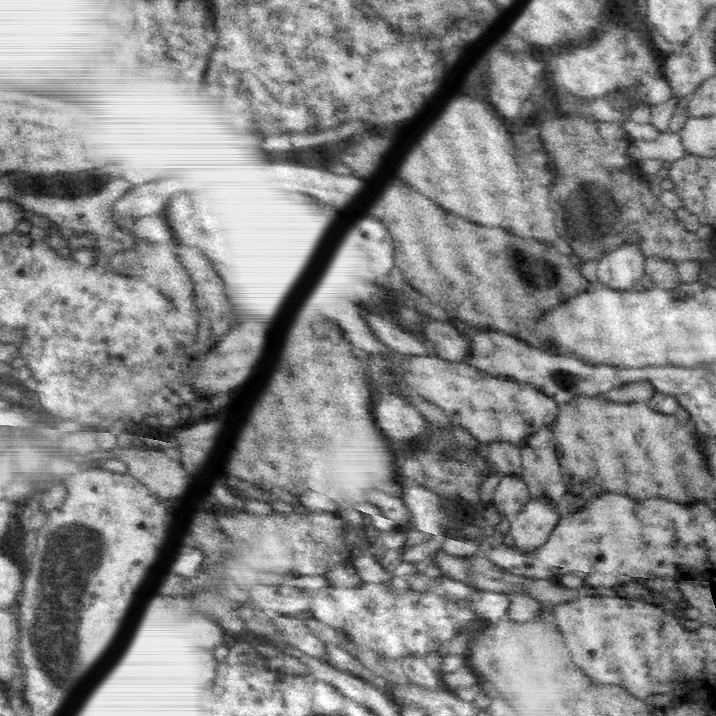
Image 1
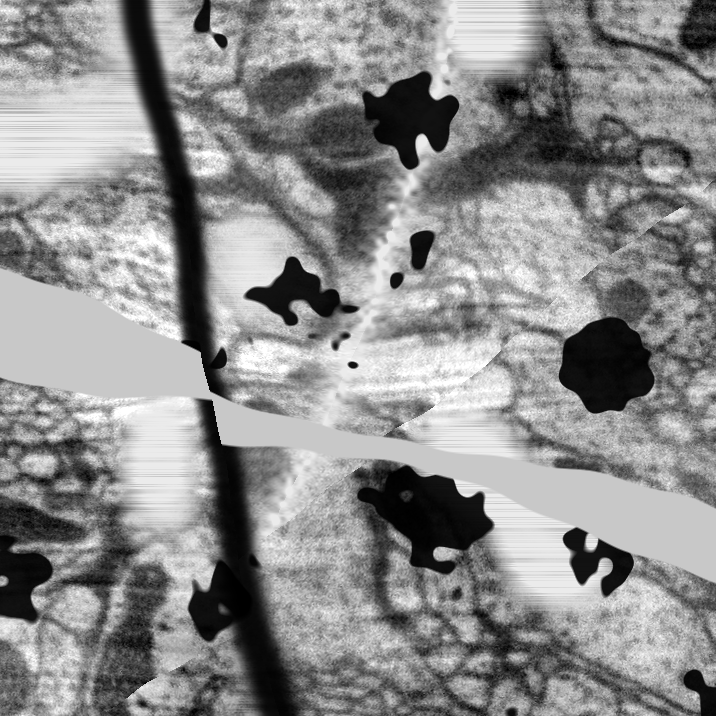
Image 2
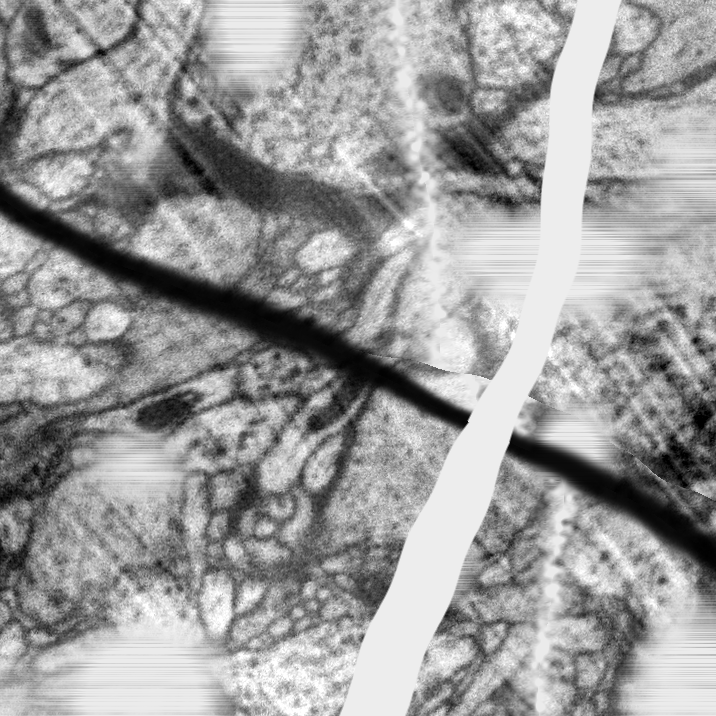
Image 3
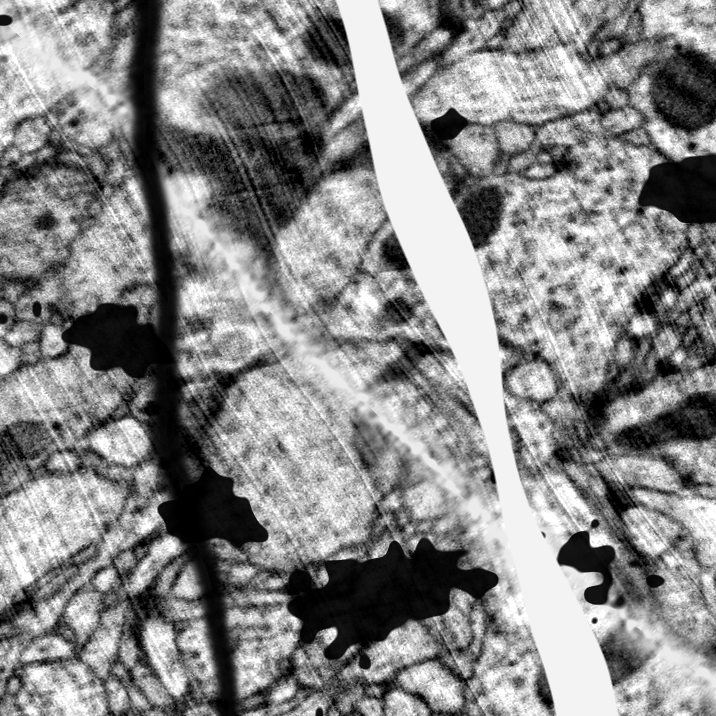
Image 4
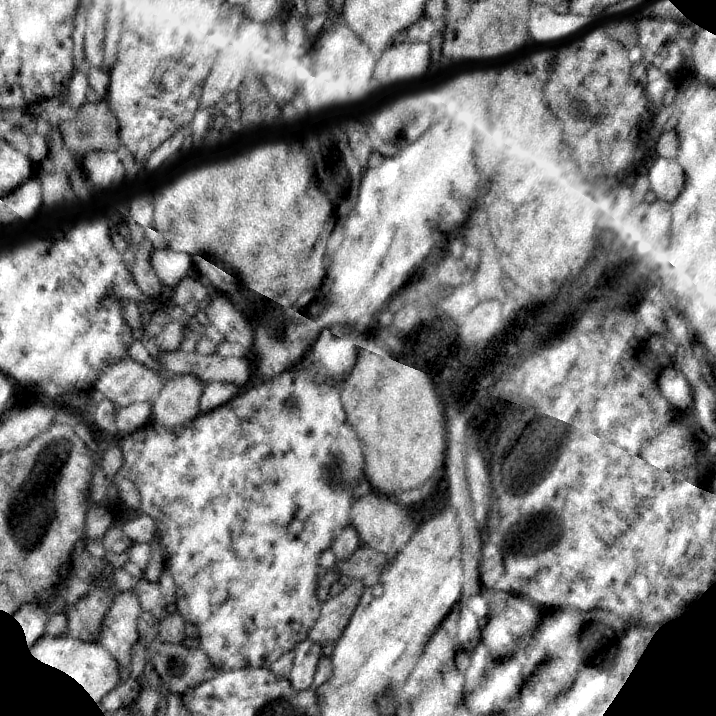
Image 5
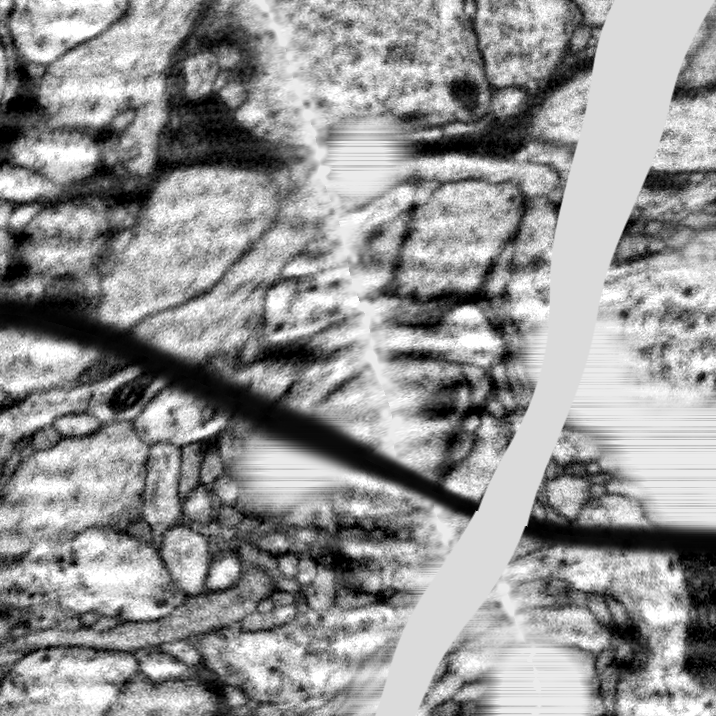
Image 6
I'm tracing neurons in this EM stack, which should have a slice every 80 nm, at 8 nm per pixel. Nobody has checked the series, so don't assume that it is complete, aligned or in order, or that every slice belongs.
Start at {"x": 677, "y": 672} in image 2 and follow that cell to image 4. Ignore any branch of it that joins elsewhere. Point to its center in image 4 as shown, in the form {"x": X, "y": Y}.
{"x": 34, "y": 530}

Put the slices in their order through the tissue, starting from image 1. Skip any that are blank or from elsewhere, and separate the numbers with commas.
1, 6, 3, 2, 5, 4

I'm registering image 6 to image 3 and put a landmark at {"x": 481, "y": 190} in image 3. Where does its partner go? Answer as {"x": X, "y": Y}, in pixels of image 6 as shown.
{"x": 489, "y": 179}

